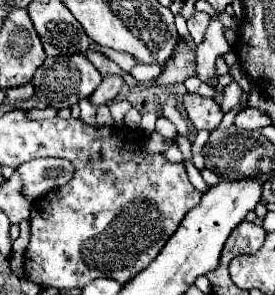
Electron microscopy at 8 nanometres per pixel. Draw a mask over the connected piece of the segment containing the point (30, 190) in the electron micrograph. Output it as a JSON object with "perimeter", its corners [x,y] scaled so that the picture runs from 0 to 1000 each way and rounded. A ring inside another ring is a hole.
{"perimeter":[[[124,539],[80,553],[58,573],[87,614],[87,668],[124,681],[175,647],[225,634],[269,593],[269,566],[247,539]]]}

